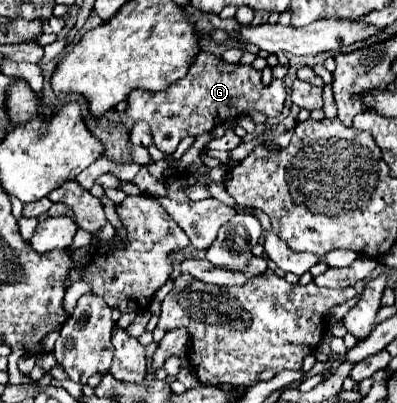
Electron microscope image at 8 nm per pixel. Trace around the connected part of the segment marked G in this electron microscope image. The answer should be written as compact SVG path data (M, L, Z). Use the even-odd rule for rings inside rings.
M199 51L187 75L171 83L167 89L133 89L125 113L133 121L147 121L155 147L171 155L183 137L211 131L217 125L223 125L229 117L239 117L251 109L261 111L267 117L277 117L283 109L285 95L285 83L281 79L273 79L269 87L263 87L261 71L255 71L251 65L231 65L213 53Z

